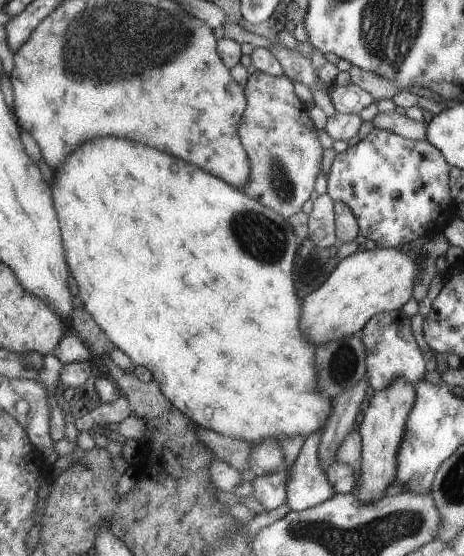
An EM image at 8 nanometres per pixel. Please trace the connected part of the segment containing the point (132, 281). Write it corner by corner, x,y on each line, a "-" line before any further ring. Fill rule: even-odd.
106,137
84,145
76,151
76,157
64,165
56,183
56,209
60,213
68,261
72,265
79,285
81,304
96,318
109,335
111,343
127,354
134,366
146,366
153,379
162,387
163,394
188,419
198,426
220,435
248,441
253,447
270,439
283,437
308,437
324,426
332,412
334,401
320,393
316,373
316,347
304,337
300,329
303,303
298,301
292,269
294,257
302,243
296,237
288,219
274,213
248,197
243,190
234,189
220,177
212,177
202,169
176,159
168,153
160,153
146,145
138,145
118,137

